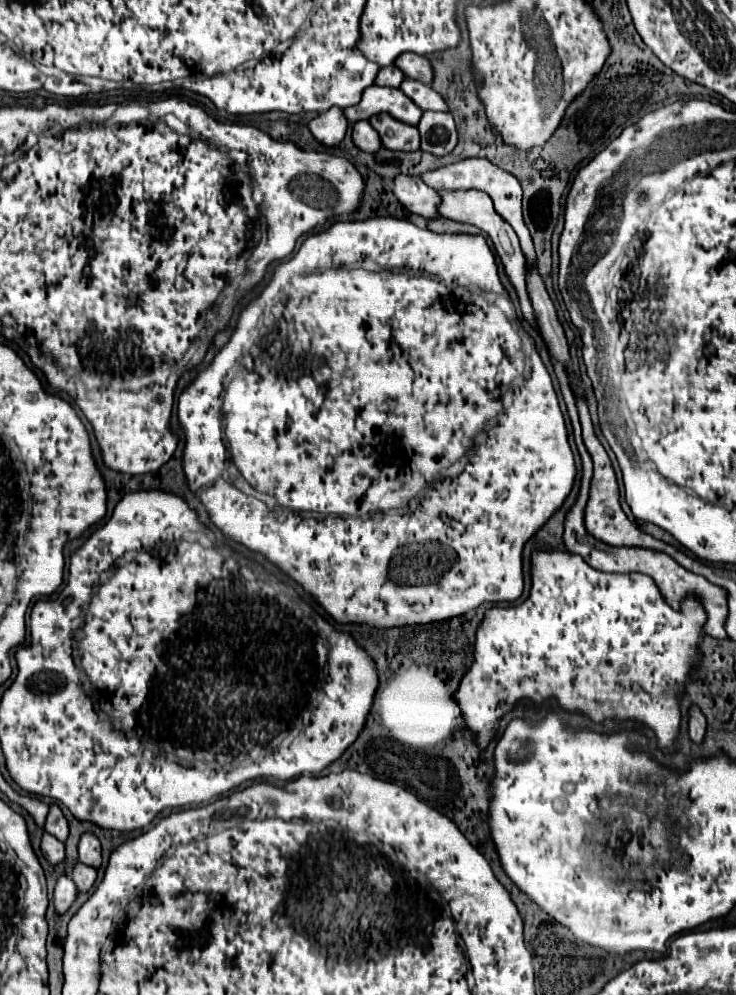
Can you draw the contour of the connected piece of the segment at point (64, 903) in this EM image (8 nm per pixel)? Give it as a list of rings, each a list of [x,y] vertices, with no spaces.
[[[62,875],[56,883],[56,889],[54,889],[54,909],[58,915],[64,915],[70,905],[74,903],[76,899],[76,887],[72,883],[72,879],[68,875]]]

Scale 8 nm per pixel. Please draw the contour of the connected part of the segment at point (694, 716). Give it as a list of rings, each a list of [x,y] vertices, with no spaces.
[[[692,707],[692,711],[690,711],[688,731],[690,731],[692,743],[698,743],[698,745],[704,743],[704,735],[706,735],[706,719],[704,719],[704,715],[700,713],[698,707]]]

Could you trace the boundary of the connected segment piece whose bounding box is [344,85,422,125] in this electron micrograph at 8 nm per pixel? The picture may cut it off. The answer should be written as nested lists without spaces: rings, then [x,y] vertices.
[[[380,85],[368,87],[358,105],[344,109],[344,115],[350,123],[356,123],[360,119],[370,119],[372,115],[378,113],[388,113],[394,119],[408,125],[416,125],[422,117],[422,109],[418,109],[418,105],[410,101],[400,89],[388,89]]]

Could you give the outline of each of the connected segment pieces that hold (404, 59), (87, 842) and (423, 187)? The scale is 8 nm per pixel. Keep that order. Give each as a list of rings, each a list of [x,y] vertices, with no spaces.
[[[402,53],[396,63],[396,67],[400,67],[404,71],[406,77],[410,79],[416,79],[416,81],[422,81],[422,83],[432,83],[434,79],[434,73],[432,73],[432,65],[426,57],[420,57],[420,55],[410,55],[410,53]]]
[[[84,833],[78,845],[78,853],[80,853],[80,861],[84,865],[90,865],[94,869],[100,867],[102,863],[102,855],[100,855],[100,841],[92,835],[92,833]]]
[[[398,175],[392,187],[396,199],[412,213],[422,215],[424,219],[438,219],[438,203],[440,195],[438,191],[430,189],[420,177],[410,175]]]

